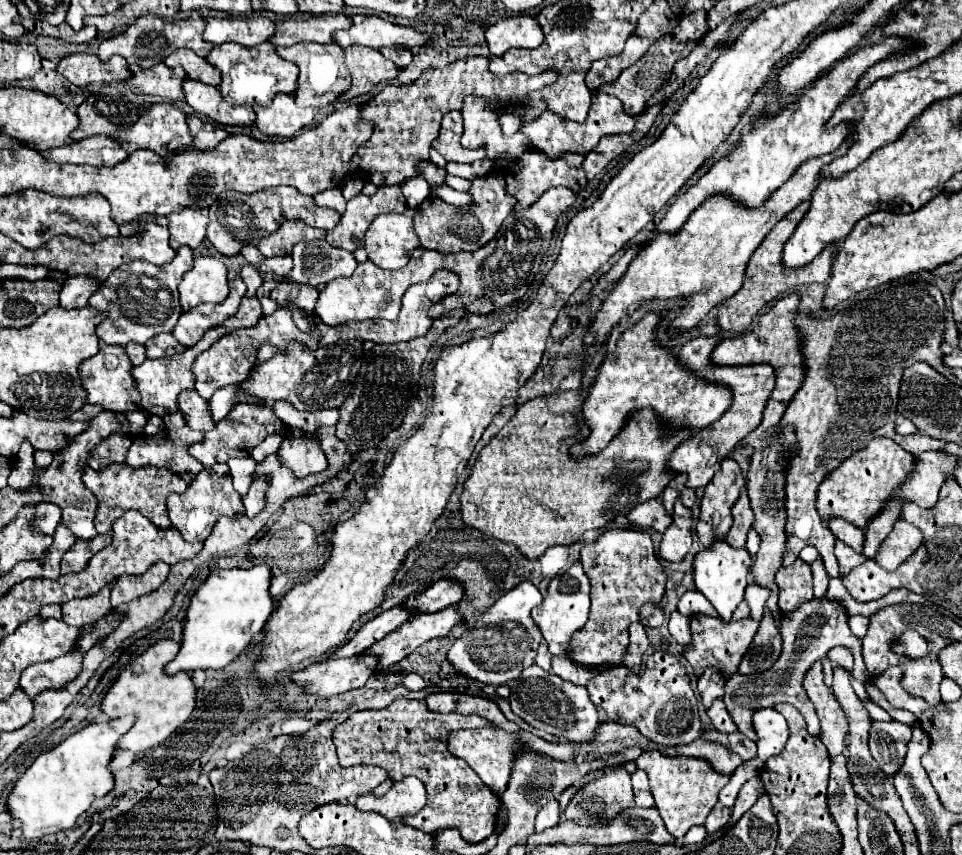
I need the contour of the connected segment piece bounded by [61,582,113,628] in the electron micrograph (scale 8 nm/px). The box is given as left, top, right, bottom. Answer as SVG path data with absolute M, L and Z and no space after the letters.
M109 582L105 588L101 588L101 592L93 594L93 596L85 596L85 598L65 602L61 606L63 608L63 622L79 628L83 624L95 622L101 616L109 614L111 612L111 604L109 604L111 586L113 586L113 582Z

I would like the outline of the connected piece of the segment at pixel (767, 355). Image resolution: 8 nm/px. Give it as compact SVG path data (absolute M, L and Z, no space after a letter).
M789 294L785 298L781 298L767 314L761 316L761 322L755 326L755 330L751 332L745 332L737 338L731 338L731 340L723 340L717 344L717 348L713 350L711 354L711 362L721 366L721 364L727 364L727 366L745 366L745 364L771 364L773 370L775 370L775 378L777 378L777 384L767 400L767 406L765 406L765 412L763 412L763 422L741 442L741 446L747 446L749 440L757 440L761 438L769 428L775 428L791 400L791 396L797 392L797 388L801 386L801 380L803 380L803 356L799 352L799 346L801 346L801 340L797 336L797 330L795 330L795 310L799 306L799 296L797 294Z

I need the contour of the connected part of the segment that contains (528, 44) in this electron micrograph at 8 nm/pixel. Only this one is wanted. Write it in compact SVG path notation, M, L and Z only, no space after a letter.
M519 14L489 26L485 32L491 56L501 56L509 48L537 48L543 44L543 32L533 16Z

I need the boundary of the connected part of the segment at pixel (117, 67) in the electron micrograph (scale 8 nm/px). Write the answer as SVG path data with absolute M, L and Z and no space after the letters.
M69 54L61 58L57 72L75 86L87 86L91 82L126 81L131 76L129 64L119 55L101 62L93 54Z

